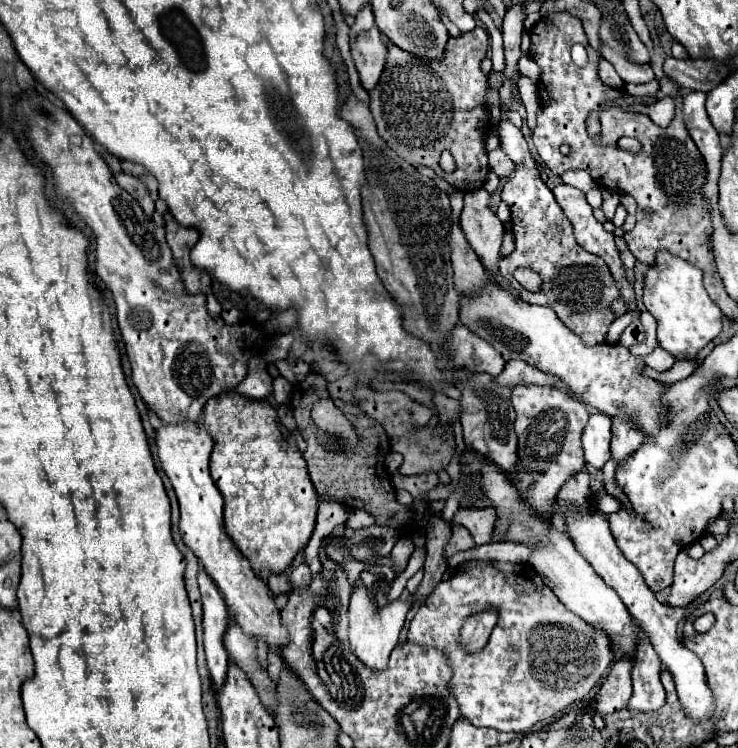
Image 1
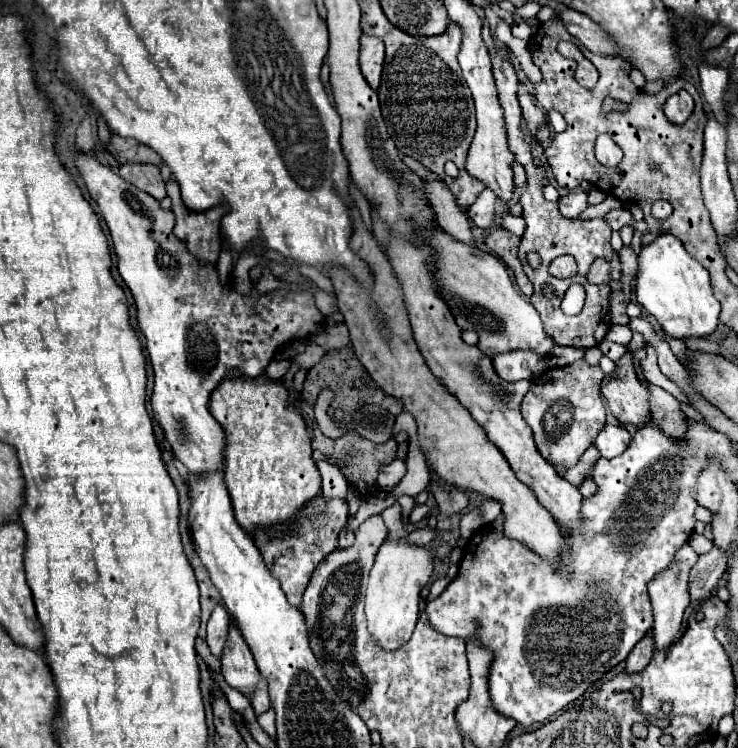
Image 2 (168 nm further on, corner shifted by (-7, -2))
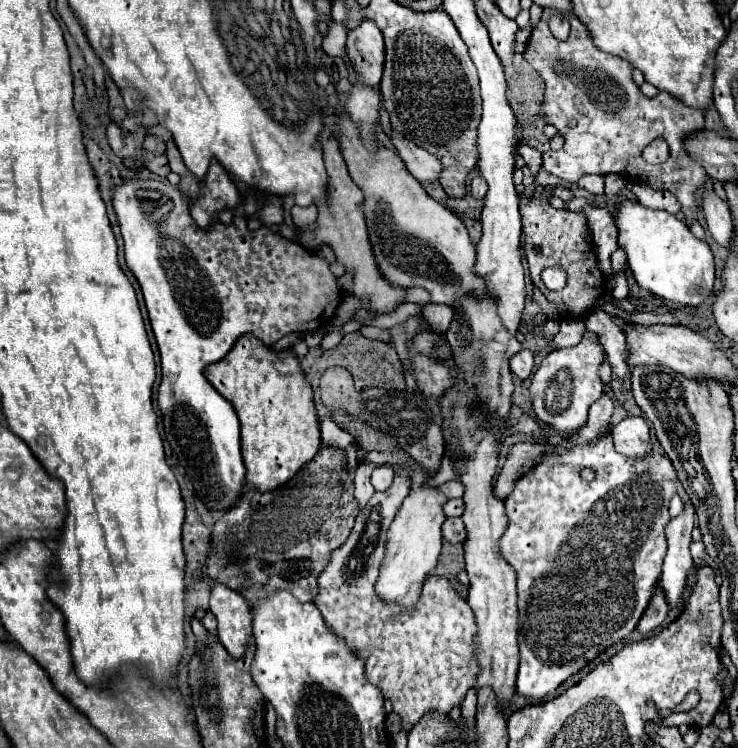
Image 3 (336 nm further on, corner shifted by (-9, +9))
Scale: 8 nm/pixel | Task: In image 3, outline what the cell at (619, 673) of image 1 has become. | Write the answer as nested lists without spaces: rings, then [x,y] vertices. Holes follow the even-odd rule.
[[[658,586],[650,604],[648,604],[648,608],[646,608],[646,612],[644,612],[644,616],[642,616],[642,620],[640,620],[640,624],[638,624],[638,632],[642,636],[648,636],[650,632],[658,630],[662,626],[662,622],[666,620],[666,614],[668,614],[668,604],[666,604],[664,594]]]

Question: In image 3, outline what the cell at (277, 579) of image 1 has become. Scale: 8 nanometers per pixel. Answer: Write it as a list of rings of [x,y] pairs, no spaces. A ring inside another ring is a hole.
[[[320,448],[314,460],[284,486],[266,494],[252,488],[244,490],[240,502],[232,510],[226,510],[212,530],[208,574],[214,576],[216,582],[246,592],[248,600],[256,600],[272,590],[288,590],[300,602],[314,600],[318,574],[328,564],[332,548],[346,542],[358,514],[358,504],[354,500],[354,472],[346,468],[346,454],[340,448]],[[232,530],[240,534],[238,538],[244,552],[242,566],[230,564],[222,552],[224,532]]]

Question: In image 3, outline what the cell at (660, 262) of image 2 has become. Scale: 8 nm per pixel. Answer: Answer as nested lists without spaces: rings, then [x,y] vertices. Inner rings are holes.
[[[624,200],[616,212],[618,244],[626,250],[630,270],[640,288],[672,304],[696,308],[714,294],[714,258],[710,246],[692,236],[688,226],[676,216],[650,210],[638,202]]]

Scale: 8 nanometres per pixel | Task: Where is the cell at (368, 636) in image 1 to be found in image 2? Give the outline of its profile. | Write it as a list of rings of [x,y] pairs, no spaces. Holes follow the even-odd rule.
[[[404,525],[398,531],[388,533],[386,541],[382,543],[376,555],[374,567],[370,571],[368,589],[366,589],[368,631],[386,651],[398,649],[410,639],[418,621],[420,591],[428,585],[434,571],[432,551],[420,545],[410,545],[406,537],[408,537],[408,531]]]

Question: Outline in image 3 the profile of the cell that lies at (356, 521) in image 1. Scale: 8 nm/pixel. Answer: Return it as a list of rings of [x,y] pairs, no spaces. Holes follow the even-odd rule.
[[[396,470],[396,478],[392,486],[384,492],[374,492],[366,508],[356,516],[354,528],[348,540],[330,554],[330,562],[324,572],[318,576],[318,594],[314,604],[322,612],[324,622],[332,628],[332,634],[346,640],[350,648],[354,648],[356,658],[364,660],[366,680],[378,686],[386,700],[392,702],[392,712],[396,712],[402,720],[402,732],[410,732],[410,728],[428,712],[448,714],[454,706],[462,704],[466,692],[472,688],[476,678],[476,660],[472,652],[472,638],[476,634],[474,614],[468,602],[450,588],[448,578],[428,576],[424,582],[424,590],[414,610],[406,610],[400,606],[382,604],[382,600],[374,592],[374,582],[378,578],[378,568],[384,558],[384,542],[386,530],[396,518],[396,510],[400,510],[402,500],[410,492],[410,480],[406,470]]]

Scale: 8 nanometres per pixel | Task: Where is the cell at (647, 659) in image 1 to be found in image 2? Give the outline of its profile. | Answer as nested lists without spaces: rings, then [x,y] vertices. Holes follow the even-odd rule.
[[[682,545],[676,555],[674,561],[670,563],[668,569],[660,571],[650,583],[648,583],[648,591],[650,591],[650,599],[652,599],[652,607],[654,607],[654,641],[656,641],[656,649],[666,649],[674,643],[674,637],[680,629],[684,611],[690,603],[690,595],[688,595],[688,573],[694,567],[698,555],[694,553],[694,549],[690,545]]]

